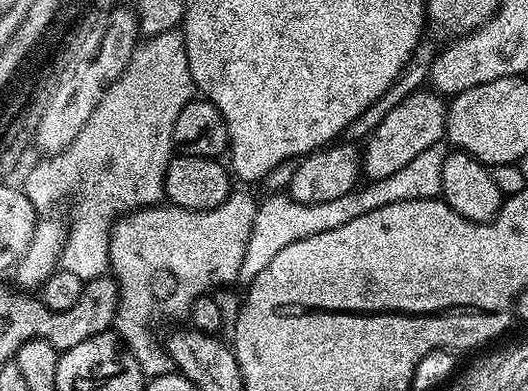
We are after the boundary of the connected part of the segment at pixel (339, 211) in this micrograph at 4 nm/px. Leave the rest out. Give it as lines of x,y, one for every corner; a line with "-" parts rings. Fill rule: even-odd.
438,144
419,152
415,160
410,160
399,172
386,178
375,178
366,181
364,185
353,191
348,198
327,200
327,204
299,204
290,198
288,193
273,194
270,198
261,198
259,213
251,228
251,236
247,244
247,252
243,256
240,281
252,282
271,260
275,260
275,252
283,252
287,244
295,244
295,240
307,240
307,236
315,236
319,232
327,232
331,228
339,228
347,217
363,216
375,208
387,208
387,204
399,204
403,200
427,200
438,197
443,184
443,160
447,150
-
365,186
365,187
364,187
-
345,206
349,211
345,211

